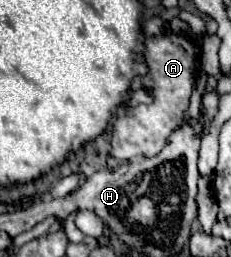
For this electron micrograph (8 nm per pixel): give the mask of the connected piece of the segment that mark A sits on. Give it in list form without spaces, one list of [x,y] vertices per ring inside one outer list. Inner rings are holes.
[[[161,34],[147,38],[147,64],[151,68],[149,76],[135,78],[133,86],[149,86],[155,100],[149,106],[139,104],[137,108],[131,108],[127,114],[117,116],[111,138],[113,156],[117,160],[133,160],[137,154],[159,154],[163,142],[167,140],[167,134],[171,134],[175,126],[185,124],[189,120],[189,96],[193,94],[195,74],[199,66],[199,52],[191,46],[191,40],[179,34]]]

